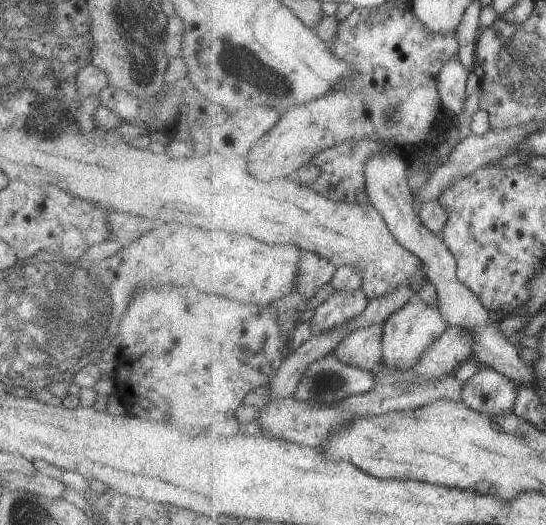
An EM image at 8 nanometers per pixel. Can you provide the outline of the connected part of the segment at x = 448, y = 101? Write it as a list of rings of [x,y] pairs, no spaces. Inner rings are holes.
[[[457,54],[448,60],[446,66],[440,74],[439,92],[444,109],[460,116],[466,108],[466,82],[468,82],[470,72],[468,68],[460,62]]]

